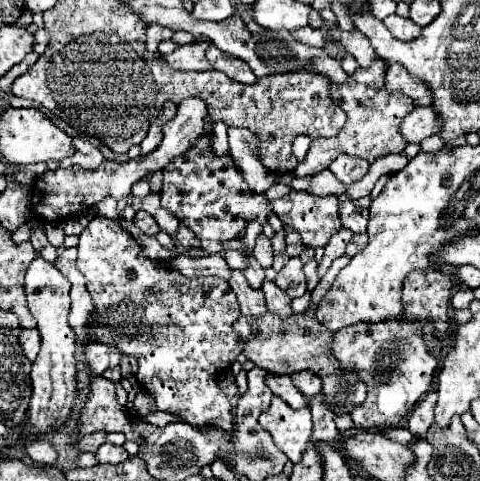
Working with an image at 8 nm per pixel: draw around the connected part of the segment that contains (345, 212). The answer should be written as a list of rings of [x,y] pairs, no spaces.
[[[344,200],[344,202],[338,202],[338,214],[340,214],[340,220],[344,222],[344,228],[358,234],[366,232],[366,220],[368,220],[366,208],[358,208],[352,200]]]

